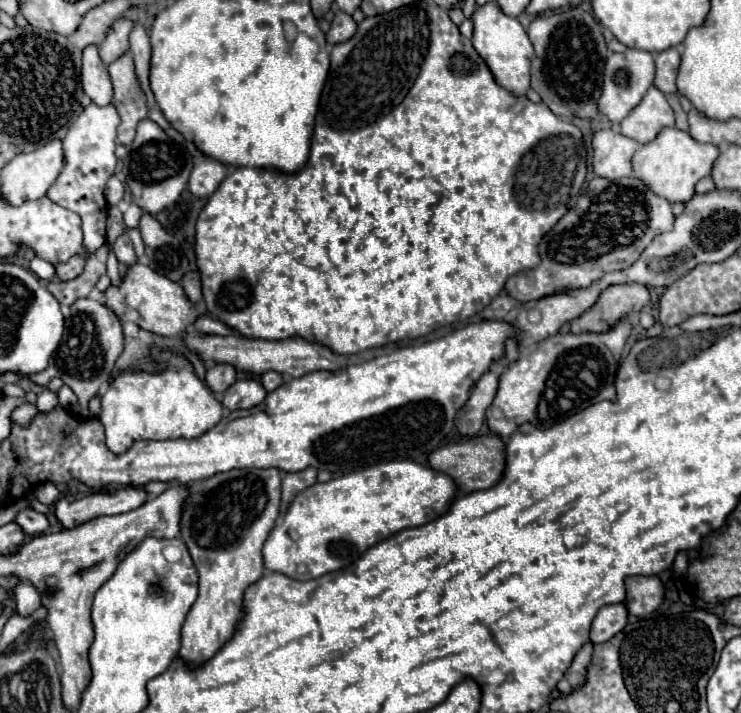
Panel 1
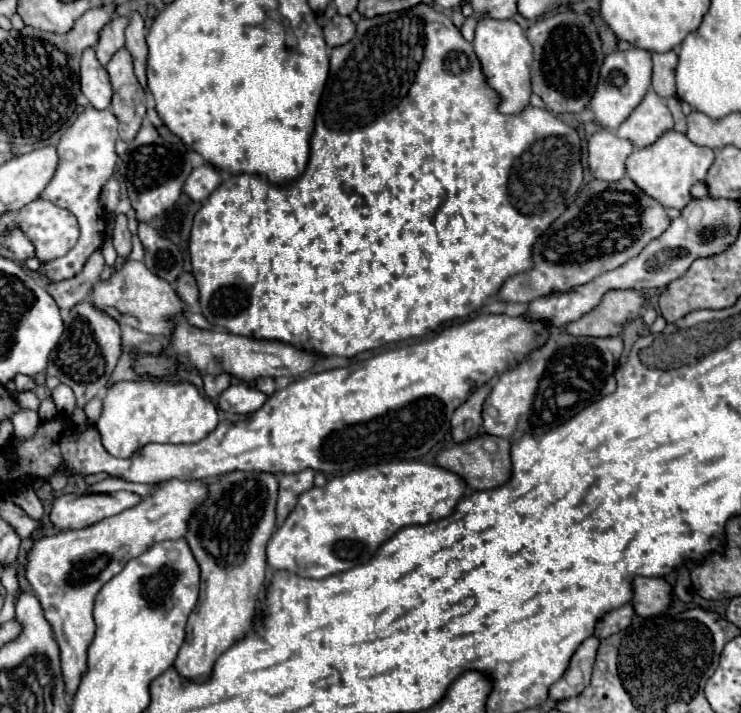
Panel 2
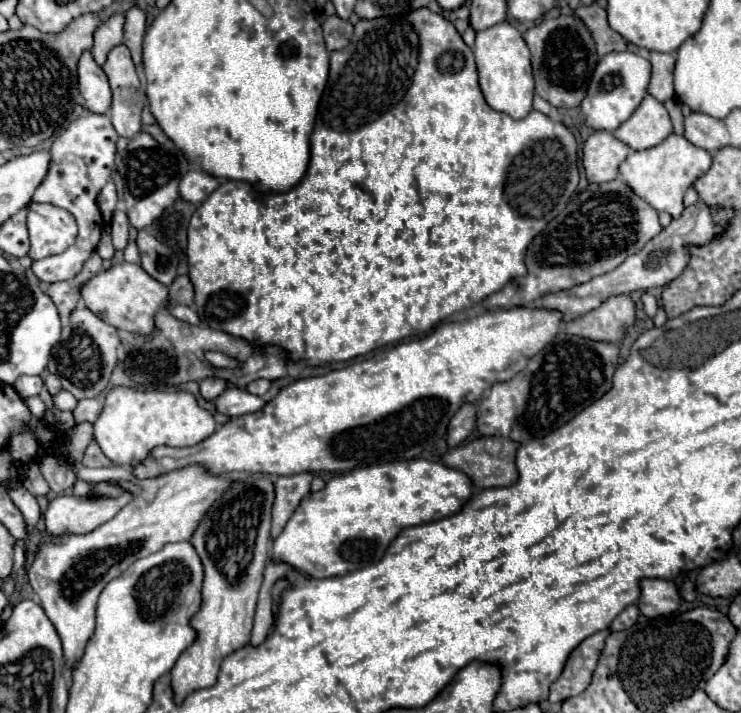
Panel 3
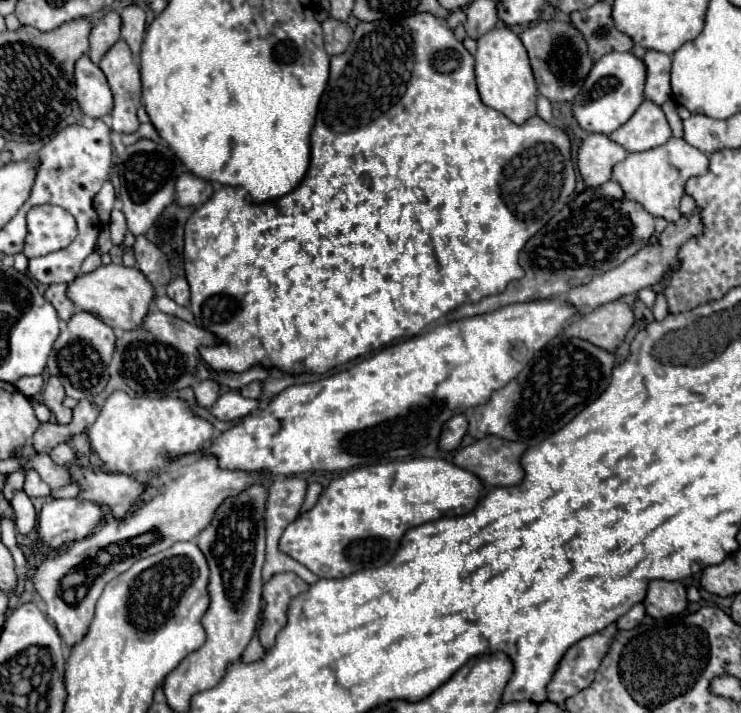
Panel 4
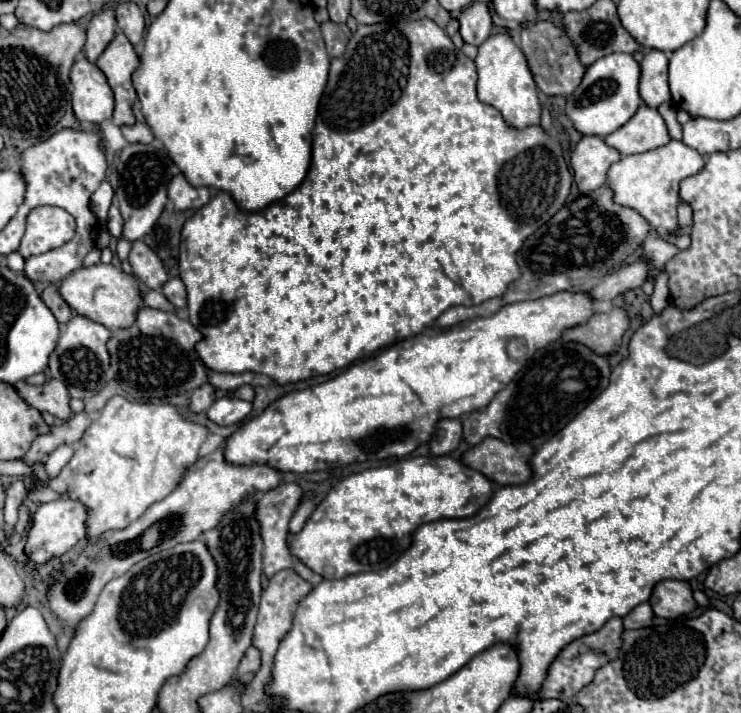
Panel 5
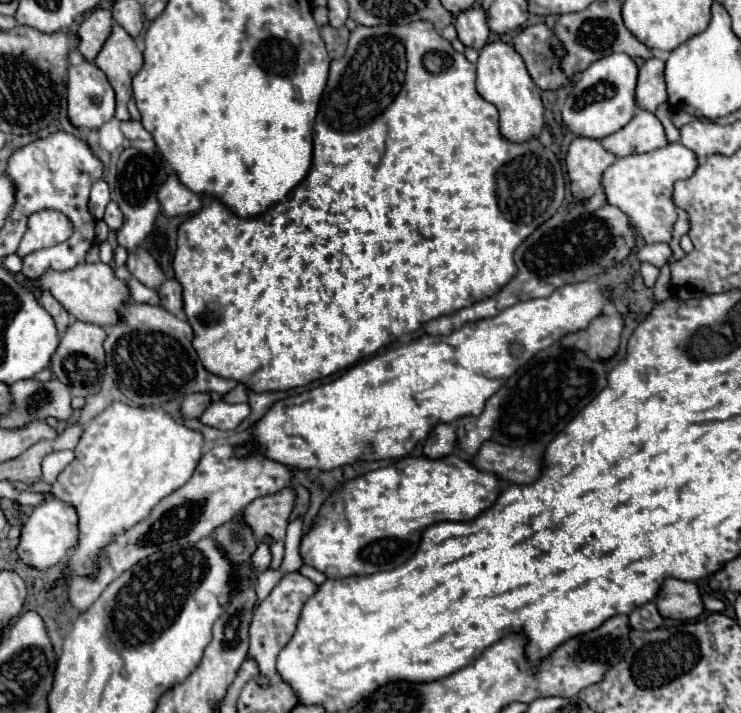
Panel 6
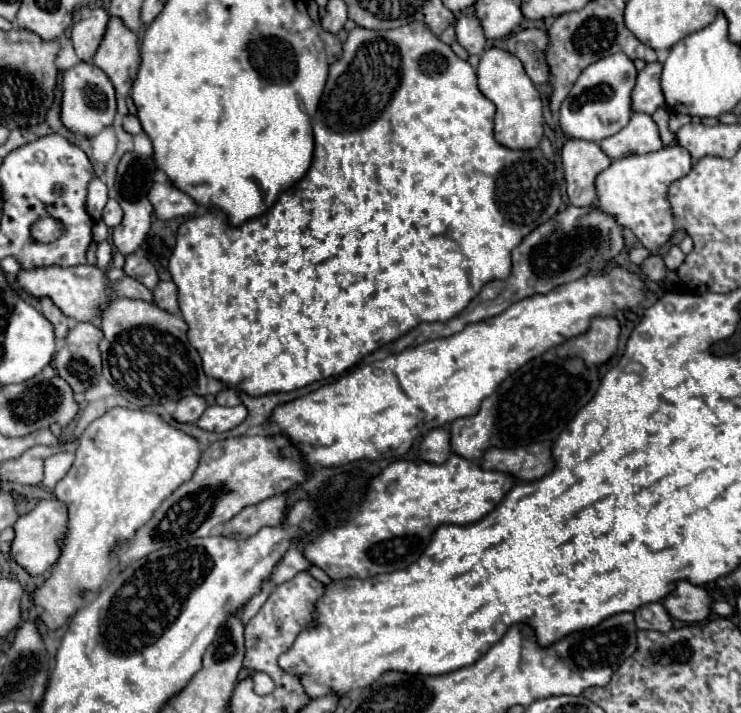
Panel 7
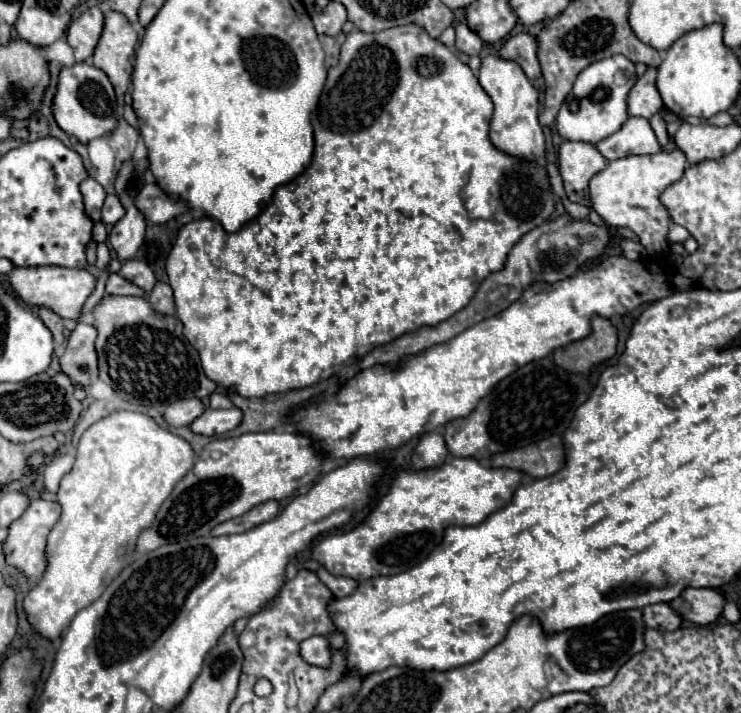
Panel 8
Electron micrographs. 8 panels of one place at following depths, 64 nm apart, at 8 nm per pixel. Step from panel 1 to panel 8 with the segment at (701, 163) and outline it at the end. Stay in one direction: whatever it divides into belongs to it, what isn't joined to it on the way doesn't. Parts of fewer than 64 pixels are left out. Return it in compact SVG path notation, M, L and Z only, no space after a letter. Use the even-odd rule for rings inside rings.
M678 148L674 150L660 150L648 156L626 156L608 162L606 170L598 172L590 180L590 198L594 210L614 228L630 228L638 238L646 252L654 258L666 254L666 236L670 230L670 214L660 202L660 194L682 178L688 162L684 152Z

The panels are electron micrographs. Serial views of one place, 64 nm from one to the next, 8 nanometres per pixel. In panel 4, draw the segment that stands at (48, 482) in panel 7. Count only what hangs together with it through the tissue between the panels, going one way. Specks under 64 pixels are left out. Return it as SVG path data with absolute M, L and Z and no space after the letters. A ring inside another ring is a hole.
M58 444L58 446L50 452L50 456L52 456L52 460L54 460L56 464L60 464L60 466L66 466L66 464L70 464L70 462L74 460L74 452L72 452L72 448L70 448L68 444Z

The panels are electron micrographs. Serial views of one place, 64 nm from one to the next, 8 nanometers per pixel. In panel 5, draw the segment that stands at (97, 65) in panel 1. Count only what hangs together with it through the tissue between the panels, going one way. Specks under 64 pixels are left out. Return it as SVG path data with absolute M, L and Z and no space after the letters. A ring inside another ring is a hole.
M86 58L78 60L72 66L70 80L74 86L72 108L80 122L88 120L100 124L112 116L114 94L106 82L104 72L96 64L88 62Z

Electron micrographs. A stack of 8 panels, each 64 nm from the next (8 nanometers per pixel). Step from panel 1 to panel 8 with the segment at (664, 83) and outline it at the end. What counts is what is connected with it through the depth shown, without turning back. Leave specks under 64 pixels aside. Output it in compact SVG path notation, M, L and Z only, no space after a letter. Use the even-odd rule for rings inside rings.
M648 68L642 76L638 76L634 88L628 96L628 114L652 118L664 106L662 96L656 88L656 68Z

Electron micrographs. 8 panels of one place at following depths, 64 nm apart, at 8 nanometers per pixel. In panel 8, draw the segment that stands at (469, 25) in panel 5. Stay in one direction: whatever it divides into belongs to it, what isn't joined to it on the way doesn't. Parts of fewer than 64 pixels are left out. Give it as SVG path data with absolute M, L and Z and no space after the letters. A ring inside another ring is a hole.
M458 22L456 26L456 48L458 50L474 56L474 54L480 54L482 44L484 44L482 38L474 30L470 30L464 22Z

